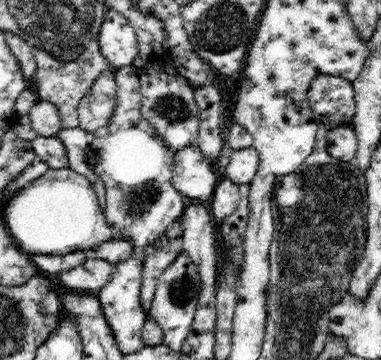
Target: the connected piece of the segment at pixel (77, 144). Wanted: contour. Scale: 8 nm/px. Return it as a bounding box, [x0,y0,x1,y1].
[54,127,106,210]

